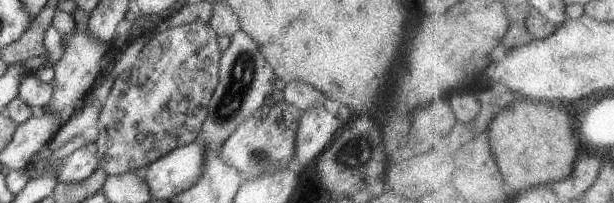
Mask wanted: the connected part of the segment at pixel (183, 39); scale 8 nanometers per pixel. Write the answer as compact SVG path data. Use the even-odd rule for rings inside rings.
M209 22L161 26L131 68L114 80L98 122L99 169L119 176L149 166L175 148L198 139L220 76L221 50Z

